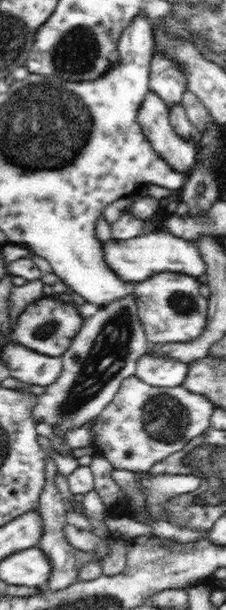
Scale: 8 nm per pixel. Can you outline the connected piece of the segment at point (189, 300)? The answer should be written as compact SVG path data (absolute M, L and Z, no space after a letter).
M161 272L136 282L138 317L147 339L157 343L189 343L201 335L208 319L208 298L200 290L197 277L175 272Z

